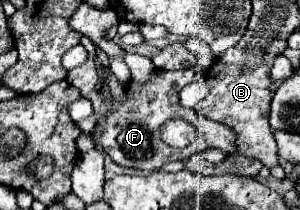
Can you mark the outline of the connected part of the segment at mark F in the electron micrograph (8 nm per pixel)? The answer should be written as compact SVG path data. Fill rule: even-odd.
M82 37L82 45L86 47L90 59L68 71L68 83L72 83L74 87L78 87L82 91L82 95L92 102L94 113L80 121L78 127L80 127L81 134L89 134L92 138L95 138L96 129L102 120L105 120L106 129L104 129L104 135L102 135L102 145L106 149L106 153L112 157L114 163L122 165L122 167L134 167L134 169L146 169L146 171L156 171L160 169L164 163L168 161L186 161L190 155L194 153L202 153L210 147L218 147L222 149L226 155L232 155L236 153L236 145L234 145L234 133L230 131L230 127L222 125L222 123L216 123L216 121L210 121L206 117L200 117L196 113L196 109L186 109L180 105L180 99L178 99L178 93L184 89L184 85L192 83L192 81L200 81L204 79L202 71L196 69L196 67L190 67L190 69L182 69L182 71L158 71L154 75L154 79L150 81L150 85L138 93L138 95L132 95L130 91L126 91L127 99L124 102L118 102L114 99L112 94L107 91L103 86L98 85L98 79L96 79L96 69L94 69L94 45L90 43L88 37ZM172 117L182 117L182 119L188 119L190 123L196 125L198 129L198 139L184 147L184 149L176 149L176 147L170 147L166 145L162 139L160 139L160 125L162 121L166 119L172 119Z

